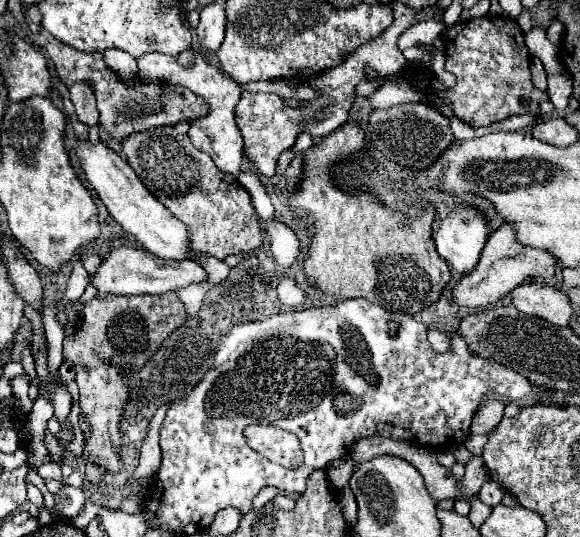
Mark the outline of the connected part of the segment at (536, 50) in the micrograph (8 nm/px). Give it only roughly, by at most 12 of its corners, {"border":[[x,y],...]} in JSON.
{"border":[[534,26],[526,34],[526,46],[538,56],[546,74],[558,74],[558,46],[546,30]]}

